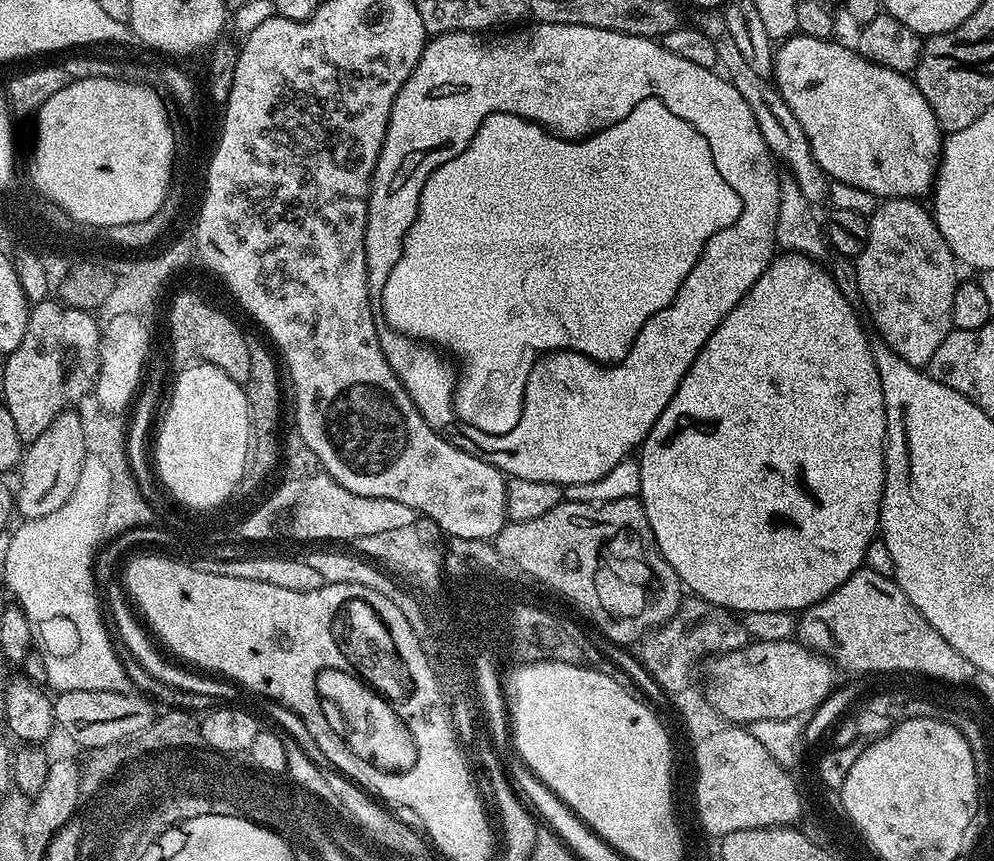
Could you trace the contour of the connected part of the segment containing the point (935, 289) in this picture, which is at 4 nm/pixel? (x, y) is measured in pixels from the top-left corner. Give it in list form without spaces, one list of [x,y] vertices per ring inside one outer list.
[[[888,198],[877,206],[867,217],[868,237],[866,246],[855,257],[856,288],[860,291],[860,300],[876,327],[875,335],[883,340],[885,346],[894,350],[898,358],[915,368],[923,369],[934,358],[934,350],[942,346],[948,333],[953,331],[952,307],[954,290],[958,283],[956,268],[958,261],[946,238],[938,230],[936,221],[923,203],[912,198]]]

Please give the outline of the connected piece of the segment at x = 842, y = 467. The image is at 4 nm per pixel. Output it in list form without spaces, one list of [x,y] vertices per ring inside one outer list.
[[[780,254],[768,265],[767,270],[754,282],[754,286],[745,296],[726,314],[726,318],[712,332],[712,337],[704,343],[702,350],[696,355],[696,360],[692,363],[692,369],[682,378],[674,398],[662,410],[658,422],[650,430],[650,434],[644,439],[644,443],[638,449],[638,463],[640,466],[641,486],[638,499],[644,508],[646,518],[650,522],[650,530],[656,539],[656,547],[659,555],[663,556],[664,561],[678,573],[681,585],[689,593],[695,594],[711,604],[716,604],[733,614],[743,614],[745,612],[769,612],[778,610],[779,612],[791,612],[800,614],[803,608],[815,609],[821,600],[824,600],[846,578],[858,571],[865,563],[864,555],[868,552],[868,547],[872,544],[872,539],[877,539],[880,526],[880,499],[884,493],[884,445],[886,437],[884,435],[884,395],[882,394],[882,382],[878,378],[876,363],[872,357],[870,347],[870,336],[864,333],[864,328],[860,325],[860,320],[856,317],[856,312],[852,309],[852,304],[840,293],[838,285],[832,281],[832,276],[824,268],[819,268],[817,261],[811,256],[797,256],[795,254]]]

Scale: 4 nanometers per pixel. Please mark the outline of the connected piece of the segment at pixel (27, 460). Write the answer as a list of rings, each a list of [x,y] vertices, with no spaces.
[[[76,410],[60,412],[58,418],[54,418],[54,422],[50,422],[50,426],[46,426],[46,430],[25,447],[18,465],[22,486],[14,493],[16,512],[22,514],[24,520],[54,514],[54,510],[58,510],[58,506],[65,504],[70,494],[74,494],[78,477],[82,475],[84,459],[88,456],[80,415]]]

